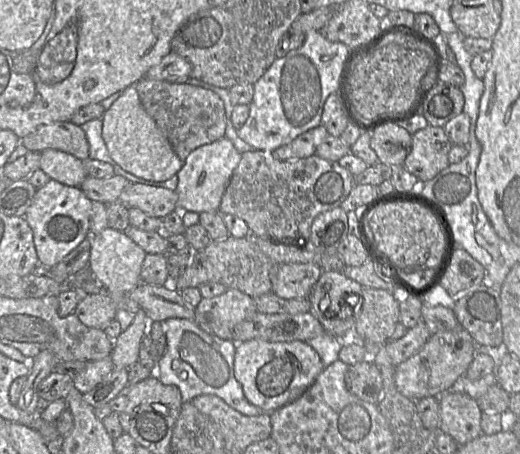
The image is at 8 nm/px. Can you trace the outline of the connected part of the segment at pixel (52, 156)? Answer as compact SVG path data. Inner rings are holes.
M44 149L40 152L40 169L50 179L65 185L79 187L88 176L81 159L58 149Z

